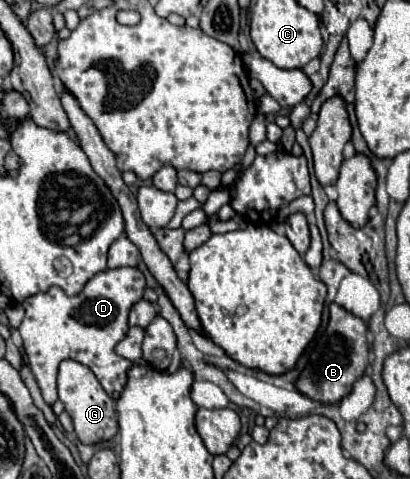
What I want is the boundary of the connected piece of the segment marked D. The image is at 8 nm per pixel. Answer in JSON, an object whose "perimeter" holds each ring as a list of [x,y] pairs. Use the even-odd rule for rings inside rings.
{"perimeter":[[[117,267],[97,273],[79,295],[69,297],[63,289],[51,287],[23,301],[25,319],[19,325],[29,369],[35,375],[45,403],[57,401],[57,367],[63,359],[75,359],[87,365],[107,395],[117,399],[127,381],[131,361],[115,355],[115,345],[127,335],[129,309],[143,297],[145,275],[137,267]]]}

